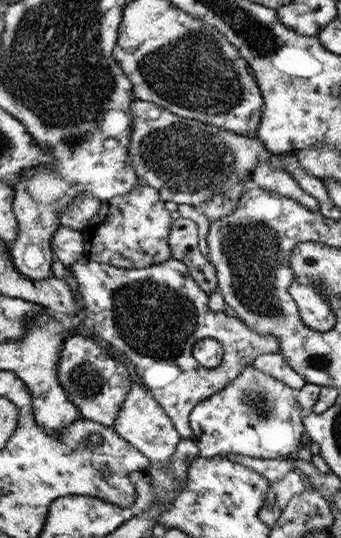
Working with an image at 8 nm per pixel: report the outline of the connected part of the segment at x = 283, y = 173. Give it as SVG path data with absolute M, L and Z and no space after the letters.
M266 160L260 161L250 180L255 186L296 199L311 211L320 210L319 199L308 194L296 181L295 175L284 169L284 166L276 166Z

